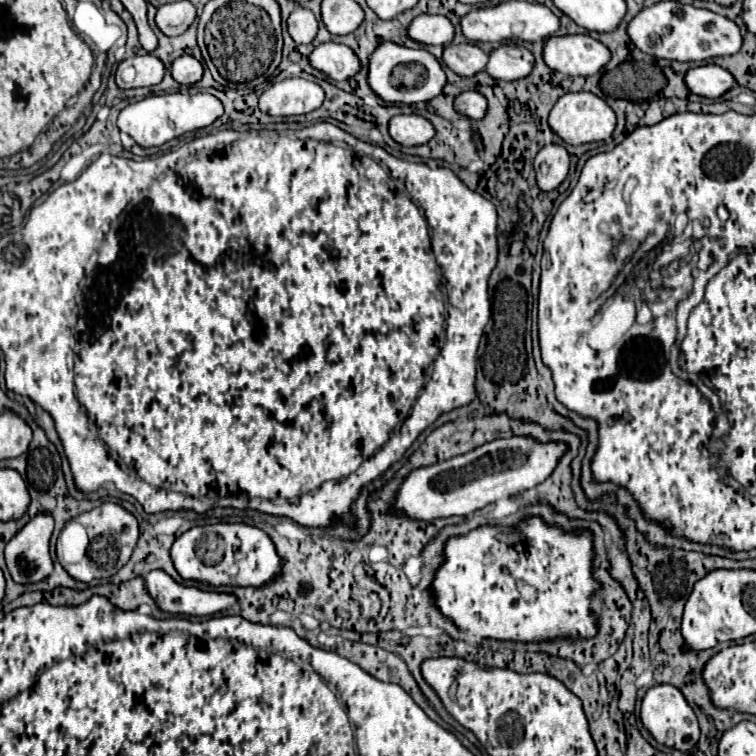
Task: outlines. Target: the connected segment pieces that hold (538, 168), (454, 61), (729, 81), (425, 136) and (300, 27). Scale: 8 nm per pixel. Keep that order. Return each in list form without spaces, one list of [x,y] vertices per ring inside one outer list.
[[[546,145],[534,159],[536,181],[542,191],[556,189],[568,175],[570,155],[562,145]]]
[[[448,45],[442,53],[444,63],[462,77],[474,77],[476,73],[486,69],[488,53],[484,53],[476,45]]]
[[[702,65],[686,73],[688,89],[696,95],[710,97],[710,99],[722,97],[726,91],[734,87],[734,83],[736,83],[734,75],[718,65]]]
[[[396,115],[390,119],[390,137],[400,145],[424,145],[434,137],[434,127],[420,115]]]
[[[296,7],[288,17],[288,31],[296,43],[312,43],[318,33],[318,21],[306,7]]]

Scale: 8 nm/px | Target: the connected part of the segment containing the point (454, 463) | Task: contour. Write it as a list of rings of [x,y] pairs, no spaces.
[[[530,437],[496,439],[492,443],[484,443],[470,453],[412,471],[398,491],[396,509],[420,521],[470,515],[488,503],[508,499],[542,483],[554,471],[554,465],[564,451],[564,443],[538,443]]]

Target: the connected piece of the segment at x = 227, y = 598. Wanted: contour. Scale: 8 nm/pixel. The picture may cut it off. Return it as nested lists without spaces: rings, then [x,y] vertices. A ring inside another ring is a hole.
[[[150,571],[144,575],[144,581],[146,591],[156,601],[158,609],[172,615],[204,617],[236,605],[236,597],[230,593],[214,593],[180,585],[164,571]]]

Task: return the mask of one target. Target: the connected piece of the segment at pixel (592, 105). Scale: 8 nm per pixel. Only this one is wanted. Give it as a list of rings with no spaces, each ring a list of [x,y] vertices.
[[[580,91],[580,93],[564,93],[552,107],[550,117],[548,117],[550,129],[566,143],[570,145],[582,145],[582,143],[592,143],[592,141],[606,141],[610,139],[614,127],[616,127],[616,115],[608,107],[604,99],[600,99],[594,93]]]

